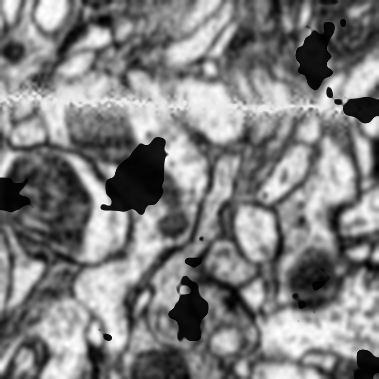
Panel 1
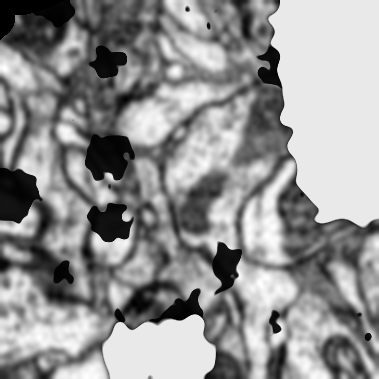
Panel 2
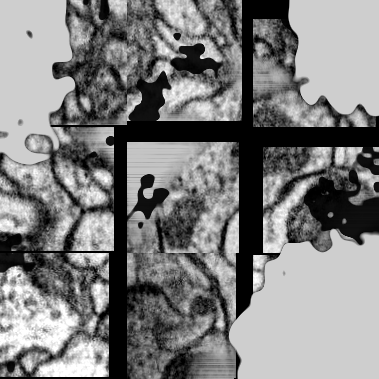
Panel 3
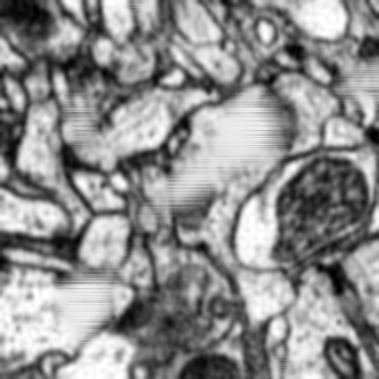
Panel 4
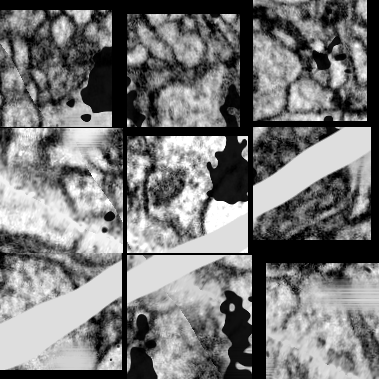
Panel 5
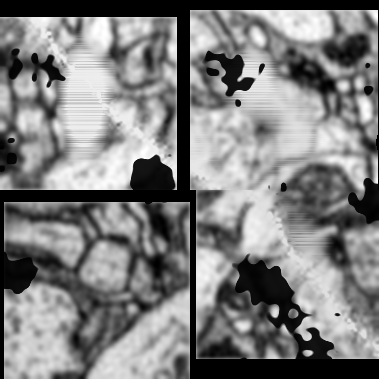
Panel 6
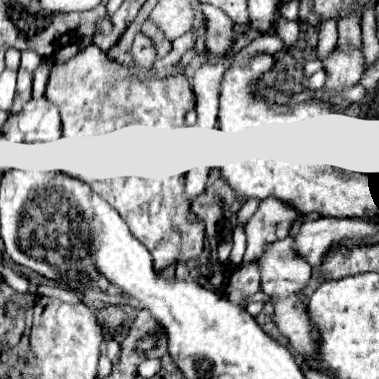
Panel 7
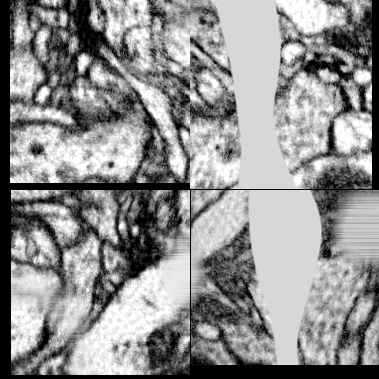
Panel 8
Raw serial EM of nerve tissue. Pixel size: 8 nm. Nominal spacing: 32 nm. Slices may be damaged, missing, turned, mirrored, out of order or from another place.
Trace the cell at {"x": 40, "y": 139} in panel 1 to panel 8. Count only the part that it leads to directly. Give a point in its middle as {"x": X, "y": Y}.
{"x": 355, "y": 131}

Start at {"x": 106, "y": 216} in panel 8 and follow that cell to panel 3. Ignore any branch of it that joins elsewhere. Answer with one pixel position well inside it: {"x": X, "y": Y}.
{"x": 76, "y": 178}

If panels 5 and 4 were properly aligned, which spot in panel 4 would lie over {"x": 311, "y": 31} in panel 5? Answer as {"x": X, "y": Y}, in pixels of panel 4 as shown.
{"x": 345, "y": 67}

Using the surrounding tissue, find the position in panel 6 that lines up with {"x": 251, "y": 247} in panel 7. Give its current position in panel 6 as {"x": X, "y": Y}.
{"x": 135, "y": 244}

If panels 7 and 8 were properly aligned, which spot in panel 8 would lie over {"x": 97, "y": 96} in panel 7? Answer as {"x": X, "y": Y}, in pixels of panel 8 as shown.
{"x": 294, "y": 115}

